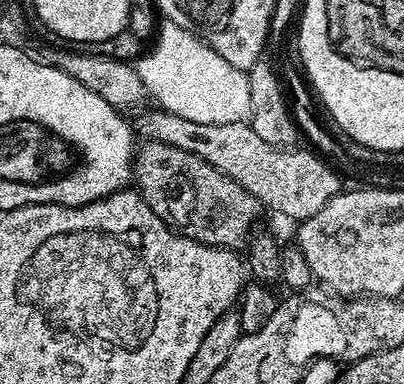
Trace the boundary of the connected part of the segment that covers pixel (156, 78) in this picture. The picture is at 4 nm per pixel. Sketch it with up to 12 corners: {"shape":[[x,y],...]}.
{"shape":[[168,21],[133,65],[196,124],[250,115],[247,74]]}

